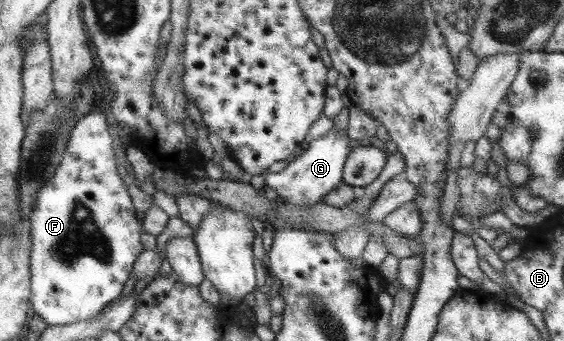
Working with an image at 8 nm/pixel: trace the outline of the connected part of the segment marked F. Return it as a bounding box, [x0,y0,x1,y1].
[28,108,155,325]

